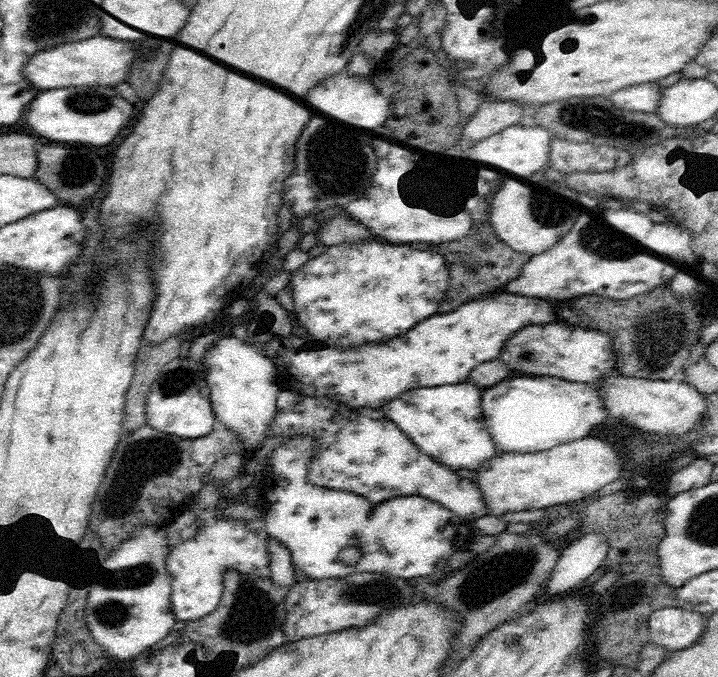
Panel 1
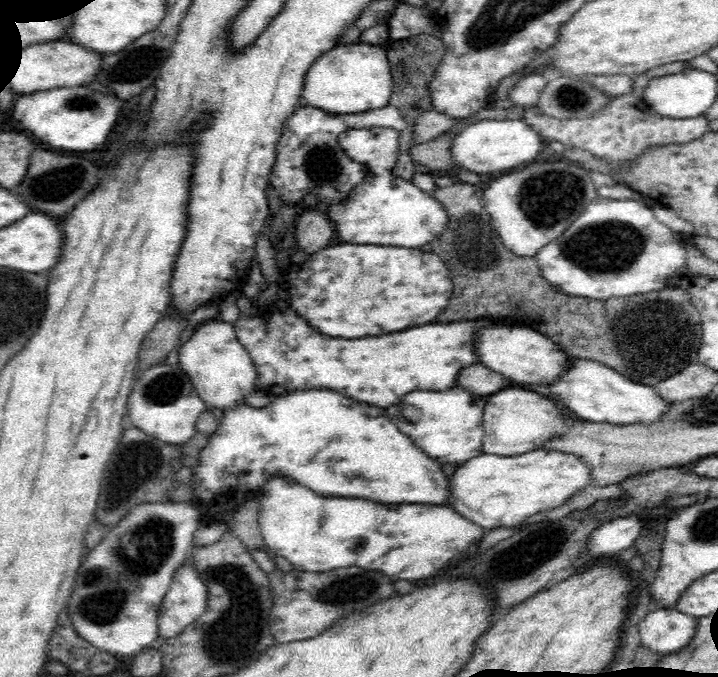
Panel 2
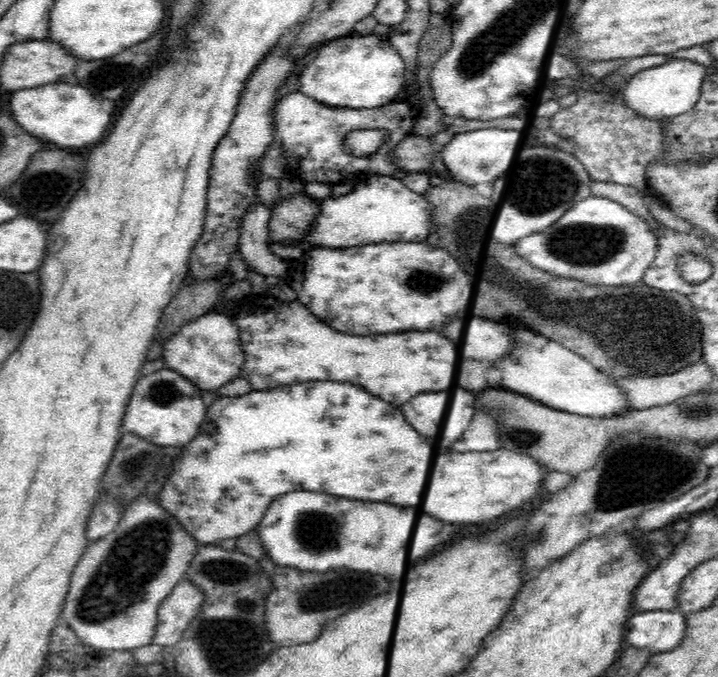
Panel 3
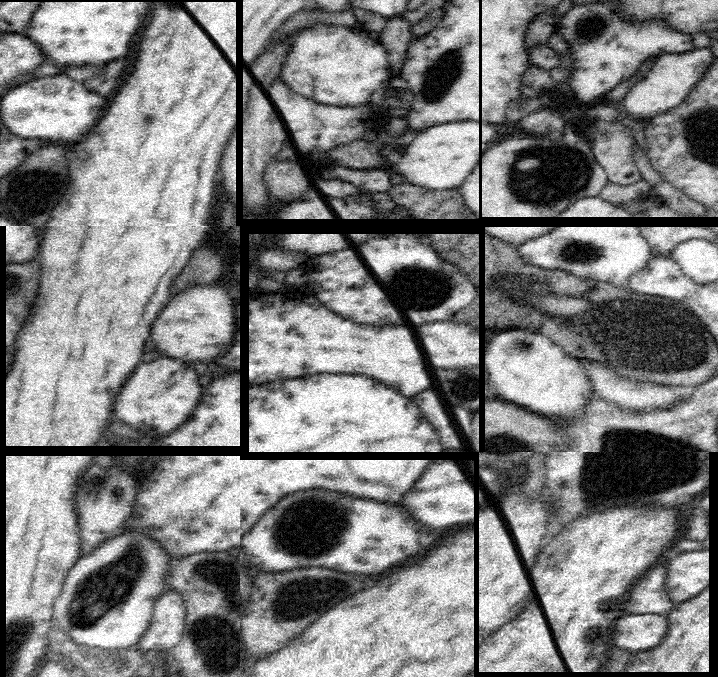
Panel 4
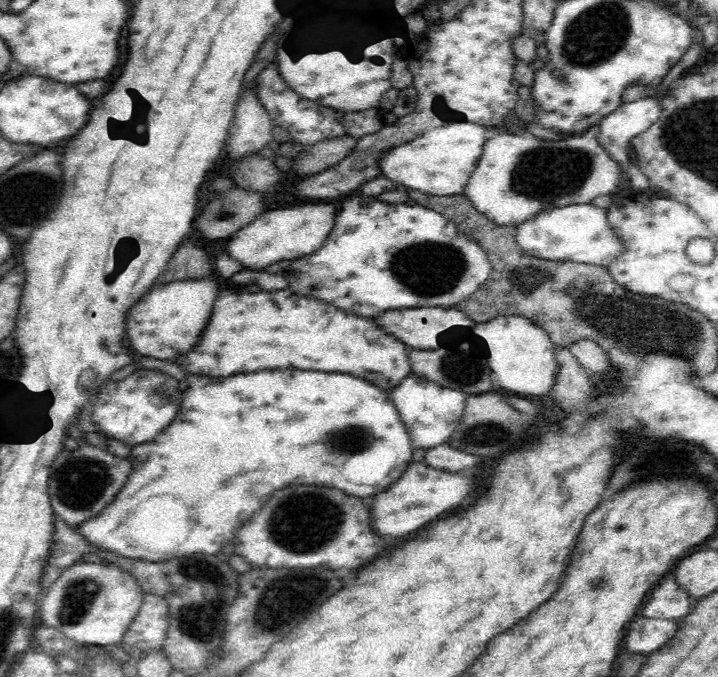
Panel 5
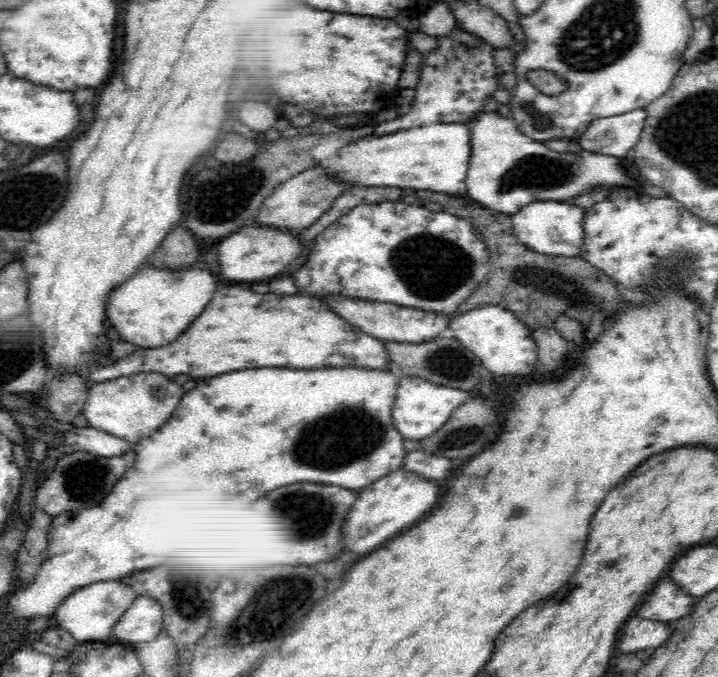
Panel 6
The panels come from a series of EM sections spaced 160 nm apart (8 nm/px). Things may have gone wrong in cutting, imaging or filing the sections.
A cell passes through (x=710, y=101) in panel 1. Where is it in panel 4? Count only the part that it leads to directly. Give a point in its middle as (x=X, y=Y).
(x=672, y=77)

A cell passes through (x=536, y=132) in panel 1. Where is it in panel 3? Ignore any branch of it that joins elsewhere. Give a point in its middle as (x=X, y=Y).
(x=481, y=157)

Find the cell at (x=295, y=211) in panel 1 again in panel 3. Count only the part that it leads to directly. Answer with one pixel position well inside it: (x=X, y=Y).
(x=311, y=135)

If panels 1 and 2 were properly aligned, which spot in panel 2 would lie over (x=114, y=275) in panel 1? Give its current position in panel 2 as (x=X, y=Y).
(x=111, y=281)

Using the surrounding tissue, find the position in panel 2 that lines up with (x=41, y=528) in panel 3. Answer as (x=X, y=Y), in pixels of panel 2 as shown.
(x=35, y=526)

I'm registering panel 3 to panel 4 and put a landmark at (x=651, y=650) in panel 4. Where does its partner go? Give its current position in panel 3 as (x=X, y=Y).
(x=662, y=651)

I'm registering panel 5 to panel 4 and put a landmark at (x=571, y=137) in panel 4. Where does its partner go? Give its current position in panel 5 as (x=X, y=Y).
(x=574, y=143)

